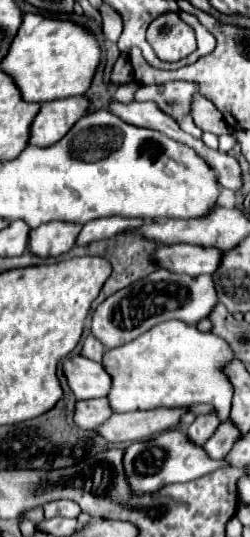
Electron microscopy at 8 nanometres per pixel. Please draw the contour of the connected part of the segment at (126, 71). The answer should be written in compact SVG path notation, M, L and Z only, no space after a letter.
M121 54L114 64L111 81L116 84L124 84L132 79L132 65L128 57Z

